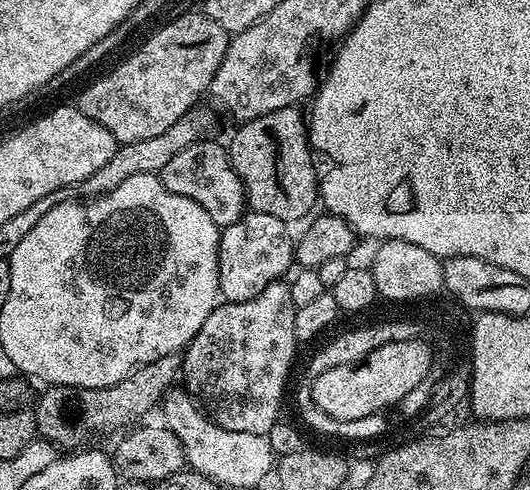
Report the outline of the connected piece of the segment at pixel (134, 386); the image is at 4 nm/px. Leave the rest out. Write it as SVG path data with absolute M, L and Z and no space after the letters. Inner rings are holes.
M175 352L143 364L141 368L135 368L125 380L114 386L83 388L57 384L45 387L44 397L34 405L37 433L60 450L80 450L91 445L88 443L95 436L108 436L116 431L119 433L135 425L139 416L146 415L155 404L157 407L163 401L164 395L173 391L175 384L172 383L181 379L183 367L183 355Z

